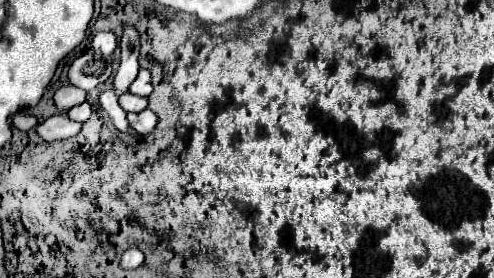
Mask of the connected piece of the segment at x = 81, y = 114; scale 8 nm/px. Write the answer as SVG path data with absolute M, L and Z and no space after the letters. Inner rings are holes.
M84 101L84 103L78 105L78 107L72 107L72 109L68 111L68 117L70 117L72 121L80 121L80 123L88 121L88 117L90 117L90 105L88 105L88 101Z

